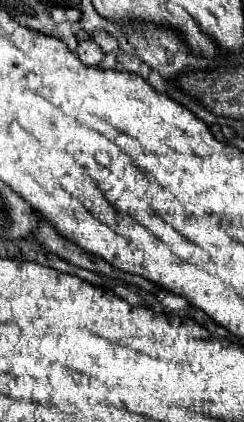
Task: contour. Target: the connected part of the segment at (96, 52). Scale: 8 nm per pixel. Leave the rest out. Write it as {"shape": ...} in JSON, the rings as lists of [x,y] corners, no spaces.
{"shape":[[[85,40],[85,42],[79,42],[75,54],[79,56],[79,60],[87,66],[97,66],[103,58],[103,50],[93,42],[93,40]]]}

